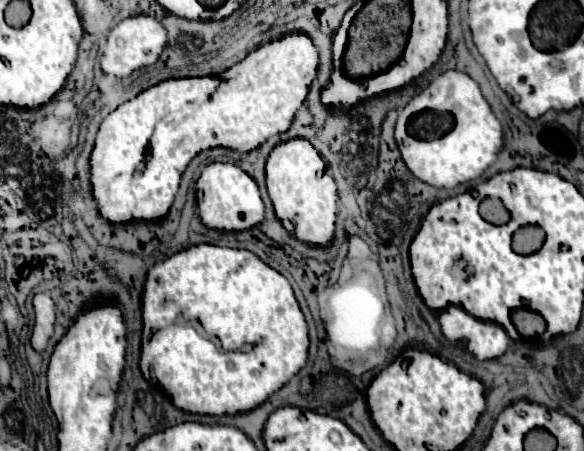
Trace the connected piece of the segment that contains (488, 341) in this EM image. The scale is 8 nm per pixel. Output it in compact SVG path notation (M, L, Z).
M448 306L438 318L446 340L464 342L466 352L478 360L496 360L508 348L508 336L500 324L478 320L460 306Z

